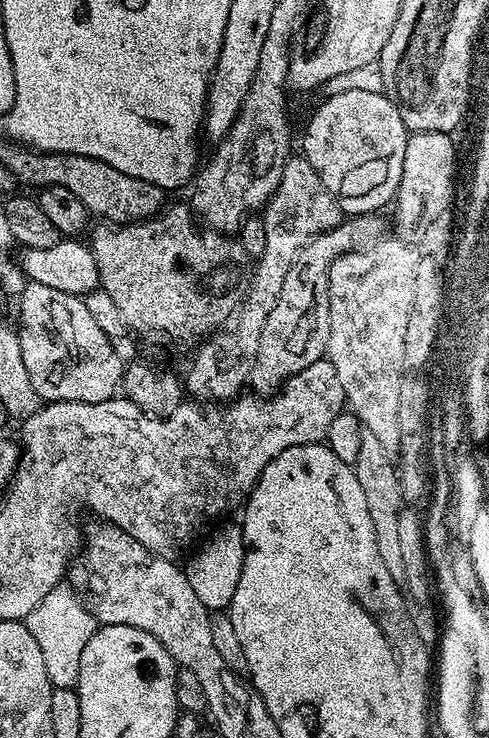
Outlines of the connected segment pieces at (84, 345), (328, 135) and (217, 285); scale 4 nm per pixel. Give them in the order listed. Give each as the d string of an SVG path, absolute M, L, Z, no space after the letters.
M28 282L19 294L18 301L22 359L41 401L97 404L117 395L124 378L125 361L120 361L119 354L112 349L110 336L94 320L81 297Z
M346 90L322 102L304 132L302 155L308 159L310 166L314 166L314 170L318 170L318 178L322 178L326 190L330 190L330 194L340 201L341 213L372 214L383 204L391 205L402 178L402 162L406 158L410 135L394 102L383 92L370 90Z
M184 203L176 204L173 208L165 207L158 218L91 229L90 249L98 264L100 288L114 300L133 333L141 332L152 340L196 346L223 328L244 301L250 279L250 259L246 250L239 239L201 230L198 224L196 229L195 223L197 221L191 207Z

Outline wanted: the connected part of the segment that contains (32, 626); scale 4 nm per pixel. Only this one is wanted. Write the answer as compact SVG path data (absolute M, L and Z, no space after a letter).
M68 586L50 590L50 594L46 594L46 598L42 598L42 602L38 602L36 609L26 617L30 634L34 634L38 650L42 650L42 659L46 661L46 674L53 689L75 689L78 682L78 666L82 662L82 650L86 650L86 642L90 642L98 627L98 621L87 603L75 595L79 596Z

